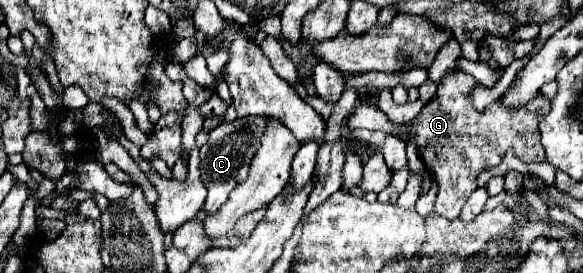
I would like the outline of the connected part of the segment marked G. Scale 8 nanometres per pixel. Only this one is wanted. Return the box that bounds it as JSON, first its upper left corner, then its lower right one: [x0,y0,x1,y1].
[400,70,552,220]

